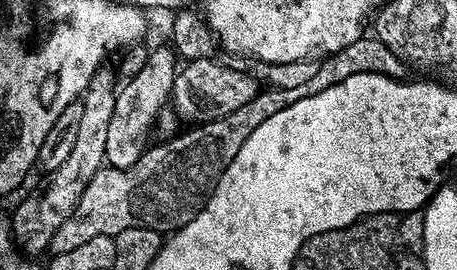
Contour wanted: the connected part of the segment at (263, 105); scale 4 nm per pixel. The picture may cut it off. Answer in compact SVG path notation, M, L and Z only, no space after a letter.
M364 35L357 43L349 43L341 51L324 56L319 61L317 75L306 80L301 87L288 90L264 88L245 107L237 107L237 111L216 117L213 121L196 124L188 133L168 136L160 145L147 147L139 159L131 167L115 169L104 167L89 179L89 187L81 195L73 215L61 223L57 235L53 235L50 252L52 254L73 251L73 247L81 247L94 237L116 237L129 227L145 227L156 229L158 233L167 235L176 229L185 227L189 219L193 219L205 207L211 192L217 187L225 167L233 163L233 155L241 151L245 139L269 119L269 115L277 115L277 111L289 107L289 103L297 103L297 99L309 99L309 95L317 95L325 91L325 87L333 87L349 75L361 73L381 73L386 77L402 74L404 62L396 57L393 50L385 47L374 35Z

